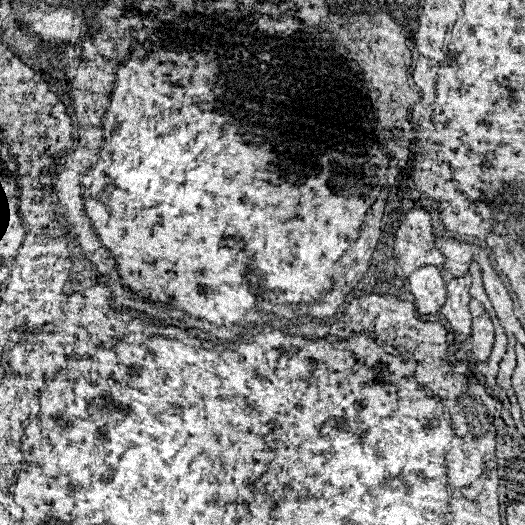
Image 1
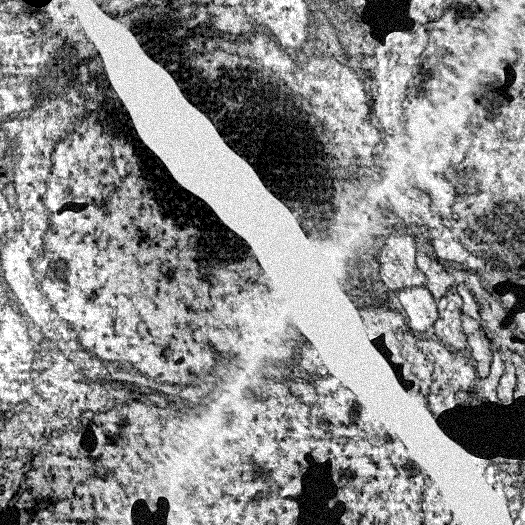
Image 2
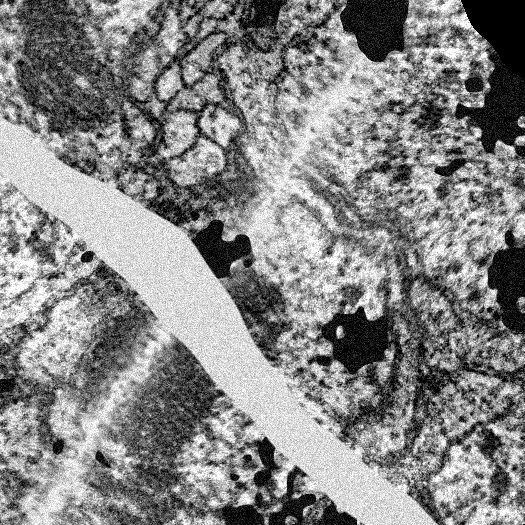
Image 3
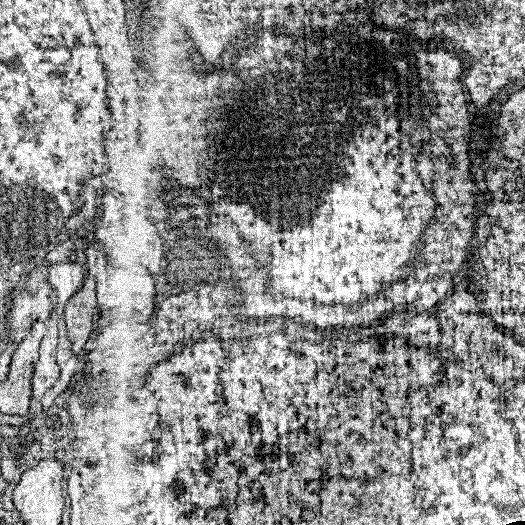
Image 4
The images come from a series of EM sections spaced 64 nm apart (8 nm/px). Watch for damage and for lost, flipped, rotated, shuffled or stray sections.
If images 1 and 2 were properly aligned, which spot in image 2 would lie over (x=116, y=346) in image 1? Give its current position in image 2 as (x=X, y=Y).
(x=94, y=419)

